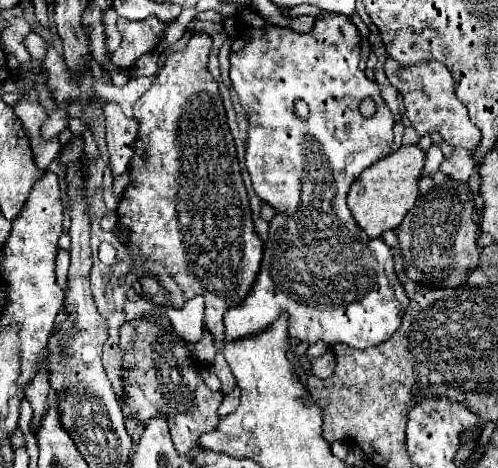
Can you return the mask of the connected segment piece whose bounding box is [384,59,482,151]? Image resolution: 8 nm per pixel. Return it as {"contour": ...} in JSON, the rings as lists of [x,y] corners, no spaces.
{"contour":[[[388,59],[384,65],[386,77],[390,83],[402,93],[406,115],[410,115],[412,127],[418,131],[418,135],[428,133],[440,133],[446,143],[452,147],[464,147],[474,151],[478,141],[482,139],[482,133],[478,133],[478,127],[470,121],[466,107],[456,99],[454,95],[454,79],[450,71],[436,61],[430,63],[418,63],[412,67],[400,67],[394,59]]]}

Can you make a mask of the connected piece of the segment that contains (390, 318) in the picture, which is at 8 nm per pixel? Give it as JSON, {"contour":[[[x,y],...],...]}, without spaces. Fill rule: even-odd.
{"contour":[[[242,9],[238,15],[242,15],[242,17],[236,17],[236,31],[242,37],[244,47],[240,49],[240,53],[232,53],[230,55],[230,87],[236,91],[236,95],[240,99],[240,105],[242,105],[246,117],[248,117],[246,167],[248,167],[248,173],[250,173],[250,179],[252,179],[252,187],[254,187],[256,195],[262,201],[270,203],[276,209],[276,217],[270,221],[270,239],[266,241],[264,259],[262,259],[260,273],[258,273],[258,279],[256,279],[252,291],[248,293],[248,297],[238,307],[230,309],[226,313],[226,317],[224,317],[226,339],[232,341],[232,339],[242,339],[242,337],[260,333],[270,323],[274,323],[274,319],[278,319],[278,315],[282,311],[288,311],[288,315],[290,315],[290,325],[288,325],[290,337],[300,339],[300,341],[308,341],[310,345],[316,343],[318,339],[326,341],[328,347],[332,347],[336,341],[340,341],[340,343],[346,343],[350,347],[356,347],[356,349],[368,349],[368,347],[372,347],[376,343],[384,343],[400,327],[400,321],[402,321],[404,311],[408,307],[408,297],[406,297],[406,293],[404,293],[404,289],[402,289],[402,285],[400,285],[400,281],[398,281],[398,277],[394,273],[394,261],[392,261],[390,247],[382,239],[368,239],[366,233],[354,221],[354,217],[352,217],[352,213],[350,213],[350,209],[346,205],[346,193],[348,193],[352,181],[358,179],[360,173],[364,169],[368,169],[372,163],[376,163],[378,159],[386,157],[392,151],[392,139],[394,139],[394,135],[392,135],[394,117],[392,117],[390,109],[386,107],[384,99],[380,97],[378,83],[374,79],[368,79],[366,73],[358,67],[362,37],[360,37],[358,29],[352,25],[352,21],[346,15],[340,15],[340,13],[326,13],[326,11],[322,11],[322,17],[316,19],[312,31],[308,31],[306,35],[298,35],[298,33],[294,33],[290,29],[284,29],[284,27],[274,27],[274,25],[268,23],[268,19],[258,15],[254,9]],[[366,97],[372,97],[374,103],[376,103],[376,113],[372,117],[362,117],[360,111],[358,111],[360,101],[366,99]],[[298,99],[302,99],[310,107],[310,115],[308,115],[306,121],[302,121],[294,113],[294,103]]]}

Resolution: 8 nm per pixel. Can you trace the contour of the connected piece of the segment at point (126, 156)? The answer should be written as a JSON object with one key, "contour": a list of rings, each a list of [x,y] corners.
{"contour":[[[116,103],[104,105],[106,117],[106,143],[110,153],[110,165],[114,175],[122,175],[128,171],[128,163],[134,155],[134,139],[138,131],[138,123],[134,119],[124,117],[122,109]]]}

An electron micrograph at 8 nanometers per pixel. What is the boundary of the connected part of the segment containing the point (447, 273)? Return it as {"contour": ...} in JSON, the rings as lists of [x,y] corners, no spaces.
{"contour":[[[446,177],[442,185],[432,187],[428,193],[420,193],[416,207],[406,213],[404,221],[396,229],[400,251],[404,259],[406,275],[430,289],[460,287],[466,283],[468,271],[478,267],[478,225],[474,221],[476,193],[466,181]]]}

